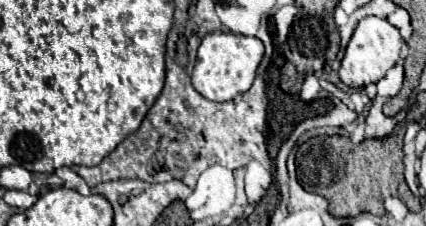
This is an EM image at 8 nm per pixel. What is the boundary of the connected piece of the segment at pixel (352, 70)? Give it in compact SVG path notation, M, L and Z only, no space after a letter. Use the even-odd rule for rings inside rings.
M377 16L363 18L357 24L357 28L347 44L345 56L341 60L341 68L339 68L341 82L349 88L363 88L367 84L379 82L385 76L385 72L395 66L401 44L403 44L403 38L401 38L399 30L395 26L391 26L385 18L377 18Z

